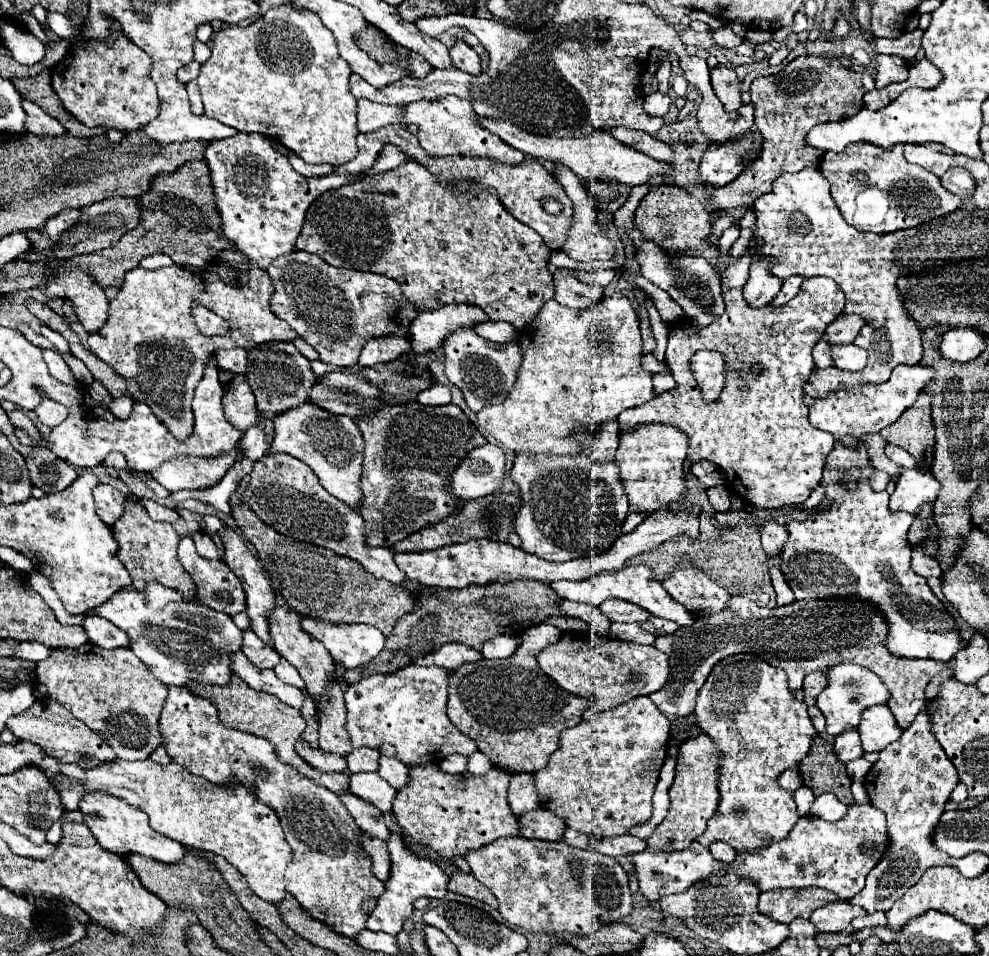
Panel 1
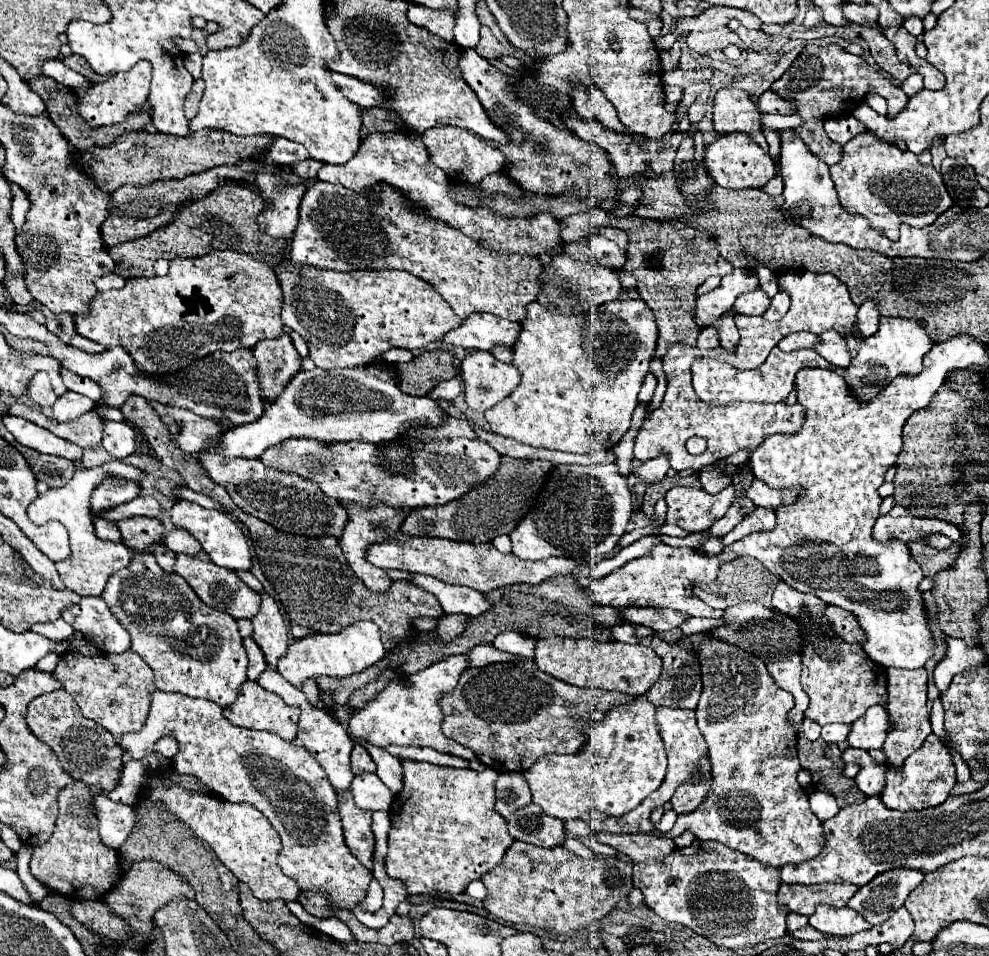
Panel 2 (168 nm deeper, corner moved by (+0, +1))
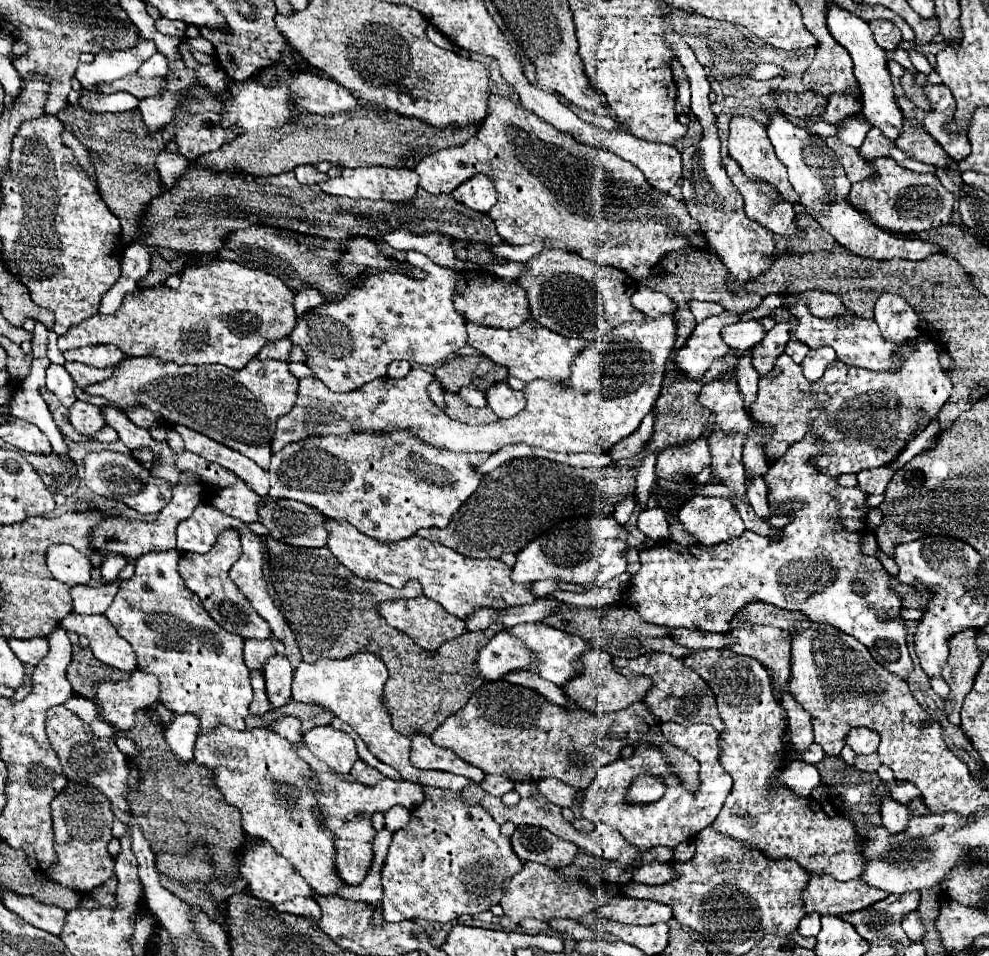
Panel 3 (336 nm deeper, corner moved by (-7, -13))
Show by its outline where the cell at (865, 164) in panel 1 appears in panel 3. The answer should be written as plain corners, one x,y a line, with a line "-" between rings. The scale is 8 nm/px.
875,159
873,165
879,171
877,179
853,183
851,193
849,193
849,203
855,209
859,209
871,223
875,223
877,227
881,227
885,231
899,231
899,233
909,233
909,231
919,233
919,231
927,231
927,229
951,223
955,197
941,185
941,181
933,173
915,173
909,169
903,169
897,163
893,163
893,159

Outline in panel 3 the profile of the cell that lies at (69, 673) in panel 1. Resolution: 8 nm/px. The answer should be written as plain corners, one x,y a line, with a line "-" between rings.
133,671
131,679
103,683
97,687
99,717
121,731
133,727
135,711
159,701
159,679
155,675

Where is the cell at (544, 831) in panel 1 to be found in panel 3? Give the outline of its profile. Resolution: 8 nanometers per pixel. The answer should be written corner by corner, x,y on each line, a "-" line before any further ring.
517,827
511,837
513,851
523,861
535,861
551,869
563,869
571,865
579,853
579,847
551,835
541,827

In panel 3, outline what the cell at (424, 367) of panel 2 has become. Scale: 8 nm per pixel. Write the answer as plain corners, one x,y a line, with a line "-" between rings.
457,355
449,363
437,367
435,377
449,393
457,393
469,383
481,387
481,391
487,391
489,387
507,381
509,369
493,363
485,355

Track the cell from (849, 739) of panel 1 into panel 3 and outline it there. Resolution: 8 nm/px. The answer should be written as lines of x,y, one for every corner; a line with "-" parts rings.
881,783
881,789
879,789
877,795
881,797
881,817
883,817
883,827
885,827
891,835
903,833
903,831
905,831
905,825
907,825
909,819
911,819
907,807
903,807
901,803
897,803
895,799
891,799
891,797
885,795
885,783

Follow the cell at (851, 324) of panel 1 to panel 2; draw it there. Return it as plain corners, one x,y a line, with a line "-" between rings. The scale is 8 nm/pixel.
866,301
860,309
858,309
858,315
856,315
856,327
860,331
860,335
874,335
878,331
878,309
872,301

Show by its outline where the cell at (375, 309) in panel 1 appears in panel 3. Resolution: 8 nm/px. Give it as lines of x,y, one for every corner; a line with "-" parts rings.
409,251
407,258
416,258
416,262
422,262
422,269
425,271
423,279
411,279
399,273
379,273
367,277
363,283
353,287
351,293
339,303
325,303
323,307
309,311
305,317
297,321
295,329
291,331
289,339
293,341
293,345
299,345
307,353
305,365
331,391
355,391
369,381
385,377
387,365
391,361
401,359
419,365
433,365
467,345
465,321
453,305
459,273
453,269
437,267
427,256
419,252

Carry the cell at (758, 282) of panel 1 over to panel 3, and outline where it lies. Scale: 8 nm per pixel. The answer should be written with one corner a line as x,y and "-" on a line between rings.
757,319
753,321
737,321
733,325
727,325
721,329
721,337
723,341
739,351
747,351
753,345
757,345
763,339
763,329
759,325

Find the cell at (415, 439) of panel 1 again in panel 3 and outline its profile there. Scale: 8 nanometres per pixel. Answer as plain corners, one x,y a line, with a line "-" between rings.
413,597
413,599
405,599
405,601
385,601
379,605
379,611
391,627
405,631
419,647
423,647
431,653
437,651
445,641
455,639
467,631
467,625
463,619
447,613
439,603
435,603
427,597

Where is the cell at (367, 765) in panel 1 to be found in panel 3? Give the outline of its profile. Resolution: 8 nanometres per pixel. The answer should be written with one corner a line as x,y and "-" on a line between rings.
357,759
355,761
355,765
353,765
353,771
351,771
351,777
353,779
357,779
359,783
363,783
363,785
369,785
369,787
373,787
373,785
377,785
379,781
383,781
385,779
385,775
383,773
379,773
377,769
373,769
373,767
369,767
367,763
363,763
361,759

